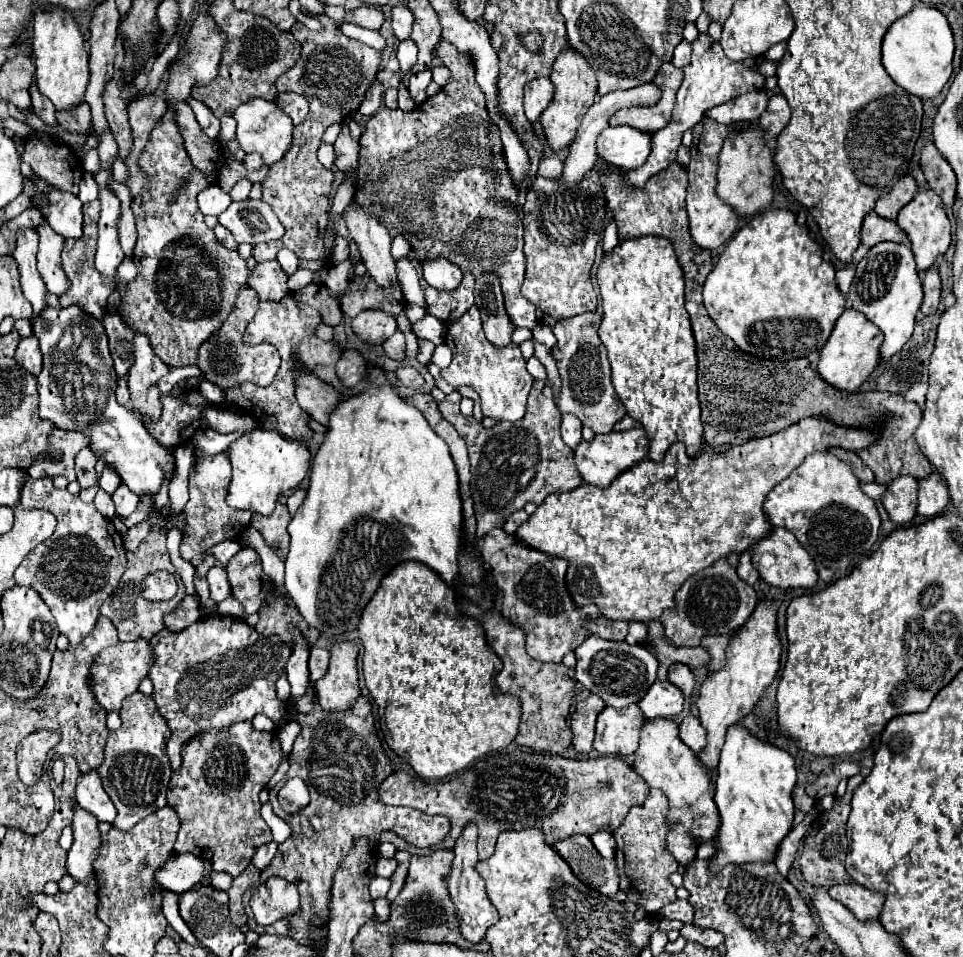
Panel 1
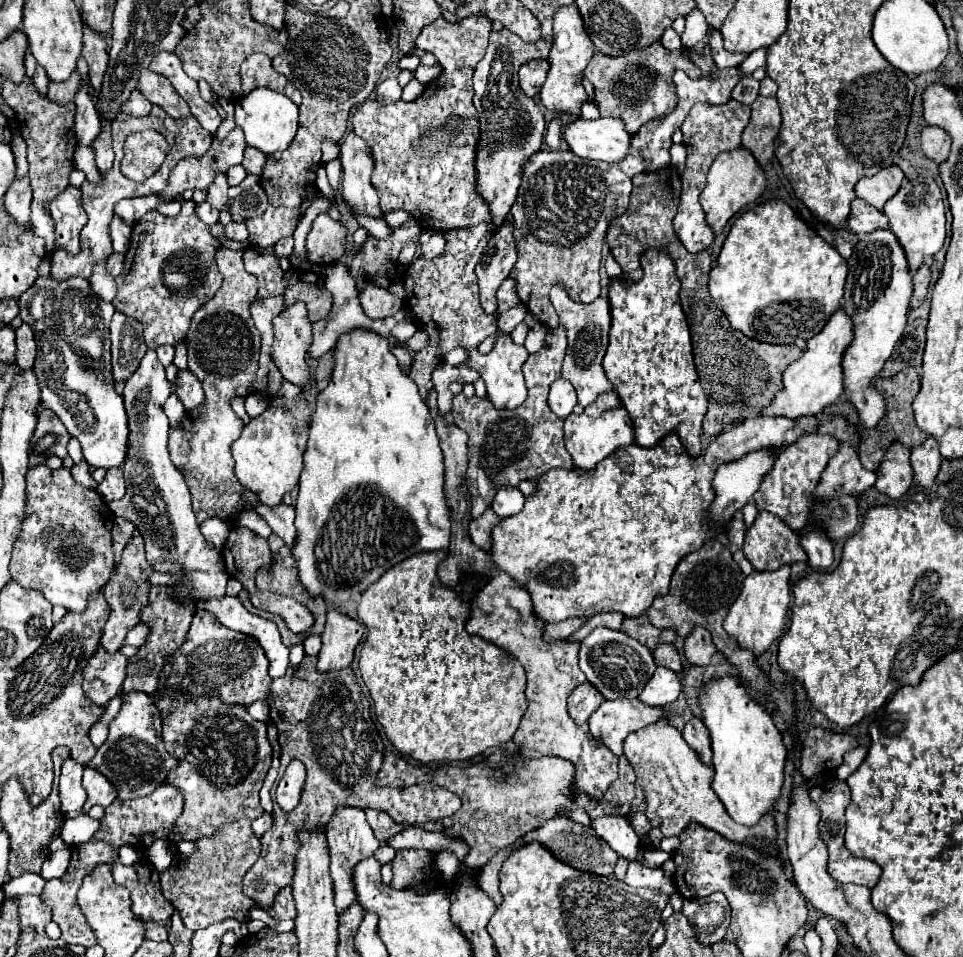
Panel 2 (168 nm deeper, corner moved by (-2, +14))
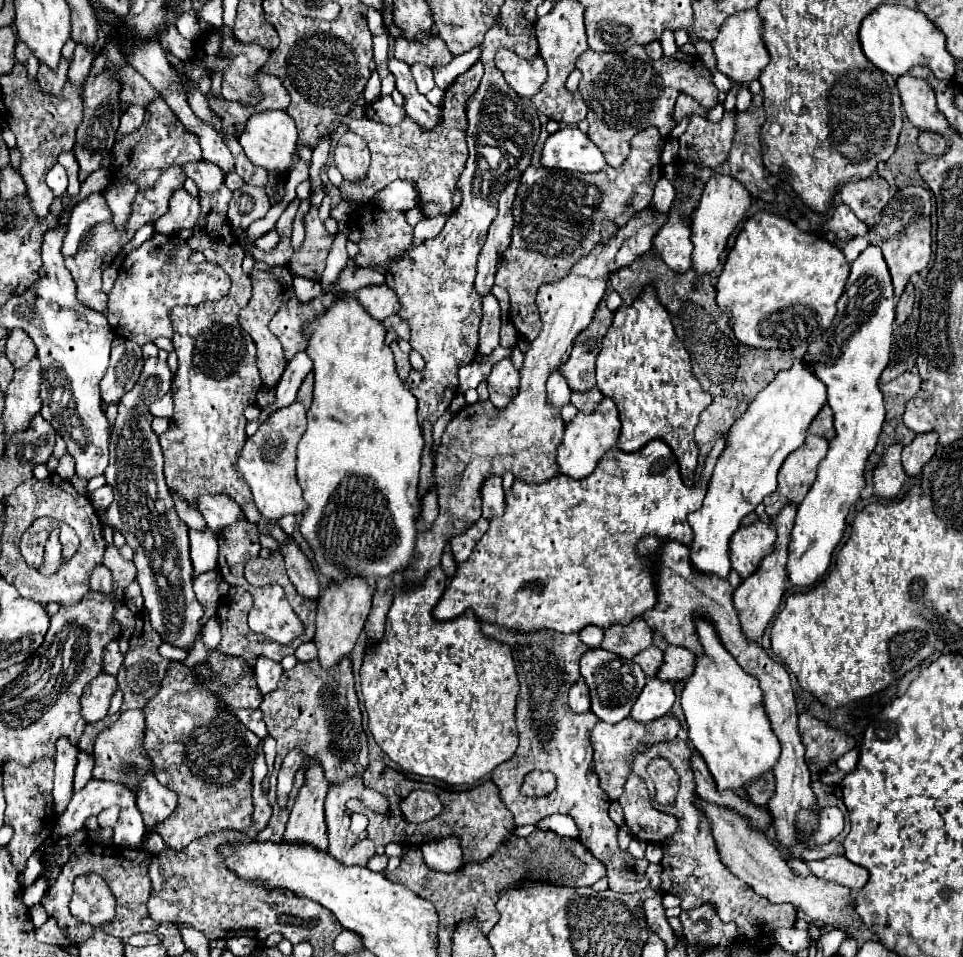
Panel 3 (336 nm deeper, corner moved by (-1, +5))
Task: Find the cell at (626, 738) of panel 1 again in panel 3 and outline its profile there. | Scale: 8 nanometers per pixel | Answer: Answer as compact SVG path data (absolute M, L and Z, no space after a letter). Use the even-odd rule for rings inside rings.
M666 714L658 720L652 722L636 722L632 718L624 718L618 724L608 724L608 722L598 722L592 730L592 746L594 746L594 772L598 774L598 780L602 784L602 790L610 796L610 800L618 800L622 796L626 778L630 774L630 752L636 750L638 746L650 746L654 742L662 740L674 740L678 736L680 722L676 716Z

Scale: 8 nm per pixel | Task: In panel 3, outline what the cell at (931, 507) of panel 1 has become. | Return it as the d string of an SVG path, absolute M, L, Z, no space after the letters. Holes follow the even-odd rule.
M926 432L926 434L916 434L916 438L908 446L904 446L902 466L908 476L918 476L922 472L922 466L936 452L936 442L938 442L938 434Z

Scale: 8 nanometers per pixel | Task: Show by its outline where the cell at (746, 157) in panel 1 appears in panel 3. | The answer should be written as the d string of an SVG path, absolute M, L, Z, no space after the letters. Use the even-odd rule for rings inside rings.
M714 174L706 182L704 194L700 198L700 204L698 204L698 208L696 208L694 216L692 216L692 224L690 224L690 232L692 232L690 240L694 244L694 250L692 250L692 270L696 272L698 278L714 272L714 268L720 262L720 256L726 250L730 234L736 230L738 222L744 218L748 208L750 208L750 194L732 176Z

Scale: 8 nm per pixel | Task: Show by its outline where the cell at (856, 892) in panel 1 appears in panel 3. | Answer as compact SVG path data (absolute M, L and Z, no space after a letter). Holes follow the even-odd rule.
M830 856L824 860L806 862L806 864L810 866L810 870L816 876L832 880L842 886L848 886L852 890L860 890L868 880L868 870L858 864L850 864L844 856Z

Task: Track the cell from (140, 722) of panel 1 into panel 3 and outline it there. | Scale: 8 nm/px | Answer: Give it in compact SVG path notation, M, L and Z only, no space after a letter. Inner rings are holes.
M126 710L120 714L120 718L106 728L104 732L98 734L94 742L94 778L98 780L110 780L128 786L130 790L136 790L140 778L152 770L150 758L144 754L142 748L142 738L144 738L144 714L140 710Z

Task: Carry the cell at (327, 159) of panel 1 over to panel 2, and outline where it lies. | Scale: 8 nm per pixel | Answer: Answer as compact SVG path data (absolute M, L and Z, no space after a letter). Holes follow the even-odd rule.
M333 159L333 161L325 163L325 169L327 169L327 177L329 177L329 183L331 183L333 191L337 193L341 189L341 165L339 165L339 159Z

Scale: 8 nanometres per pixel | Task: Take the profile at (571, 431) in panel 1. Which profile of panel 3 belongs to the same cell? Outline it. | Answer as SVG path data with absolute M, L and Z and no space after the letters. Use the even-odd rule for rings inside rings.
M554 370L554 372L550 374L546 388L548 388L548 402L550 402L554 408L560 410L564 404L570 402L570 392L572 392L572 390L568 388L566 378L562 378L560 370Z

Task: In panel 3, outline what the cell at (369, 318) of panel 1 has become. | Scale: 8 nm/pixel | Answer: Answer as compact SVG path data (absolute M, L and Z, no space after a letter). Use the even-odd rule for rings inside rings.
M374 284L374 286L360 288L358 290L358 300L368 310L368 314L372 318L380 320L380 322L400 310L398 296L386 284Z

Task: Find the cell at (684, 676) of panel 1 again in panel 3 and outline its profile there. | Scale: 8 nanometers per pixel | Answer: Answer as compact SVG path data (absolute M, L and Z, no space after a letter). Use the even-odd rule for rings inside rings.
M648 646L646 650L638 652L632 658L632 662L636 662L644 670L646 676L656 676L656 672L658 672L658 668L662 664L662 650L656 648L656 646Z

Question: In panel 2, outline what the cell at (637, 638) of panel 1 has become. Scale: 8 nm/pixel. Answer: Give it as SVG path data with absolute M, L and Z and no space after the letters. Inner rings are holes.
M601 613L601 615L593 615L593 619L589 619L583 629L579 629L575 635L569 637L569 641L571 641L571 643L575 643L575 641L579 643L581 637L589 635L589 631L593 631L593 629L599 627L599 625L605 625L605 627L611 627L611 629L621 629L623 619L625 619L625 617L623 617L621 613Z

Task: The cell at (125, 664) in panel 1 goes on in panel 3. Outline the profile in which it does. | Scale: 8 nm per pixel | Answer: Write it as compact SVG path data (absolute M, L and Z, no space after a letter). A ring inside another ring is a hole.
M100 672L94 680L88 682L82 698L80 698L80 706L82 706L82 718L86 722L98 722L106 716L108 706L110 706L110 698L116 692L118 684L116 678Z

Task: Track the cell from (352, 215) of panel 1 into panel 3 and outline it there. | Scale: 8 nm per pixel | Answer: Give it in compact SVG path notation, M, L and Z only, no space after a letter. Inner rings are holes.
M348 130L334 148L334 162L346 180L360 180L370 164L370 151L367 143L358 134Z

